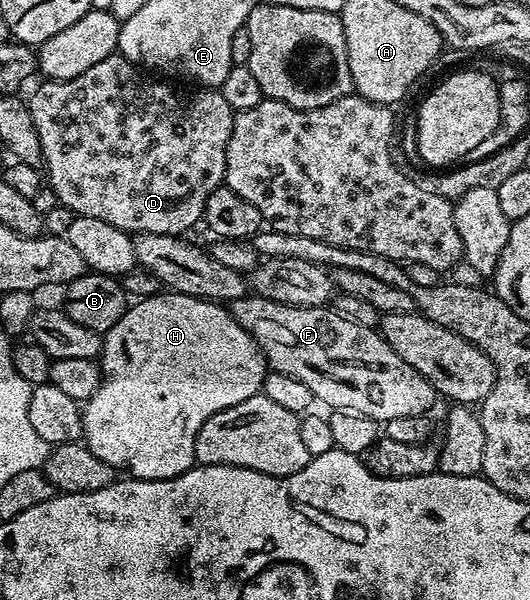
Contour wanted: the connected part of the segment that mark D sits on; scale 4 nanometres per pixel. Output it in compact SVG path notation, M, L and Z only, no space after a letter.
M112 55L101 59L101 63L97 63L94 67L89 67L89 71L77 75L77 79L40 80L40 85L32 91L31 97L26 98L27 110L31 113L33 127L37 131L42 164L47 164L45 177L49 182L49 189L55 192L54 200L58 204L67 206L72 213L80 217L105 219L105 223L113 223L113 227L132 235L140 233L183 235L186 234L186 229L193 228L195 224L198 226L202 222L209 195L224 184L225 151L235 122L235 113L229 107L229 103L225 103L223 94L218 88L199 87L194 90L196 93L186 93L185 90L179 89L175 93L173 86L162 85L159 81L146 81L142 75L144 76L130 59L122 55Z

